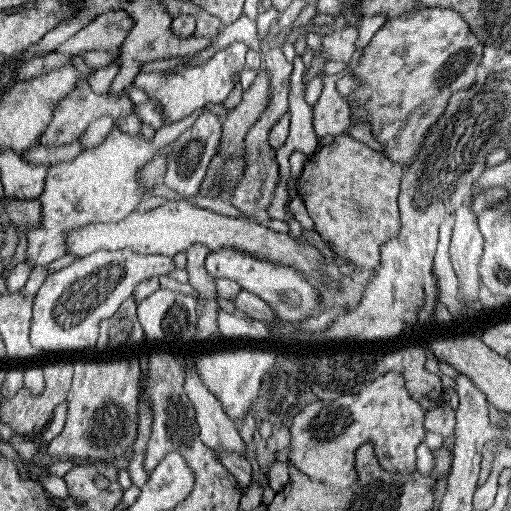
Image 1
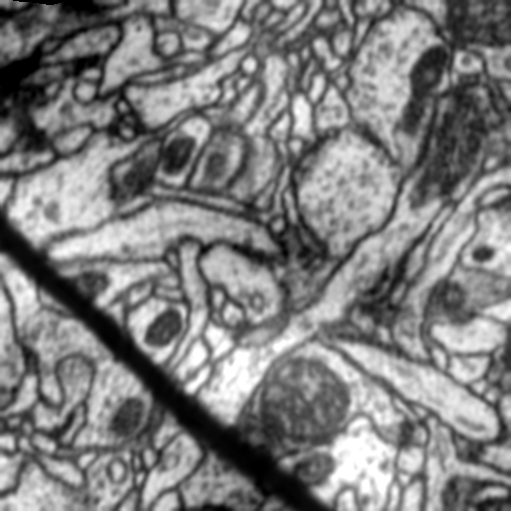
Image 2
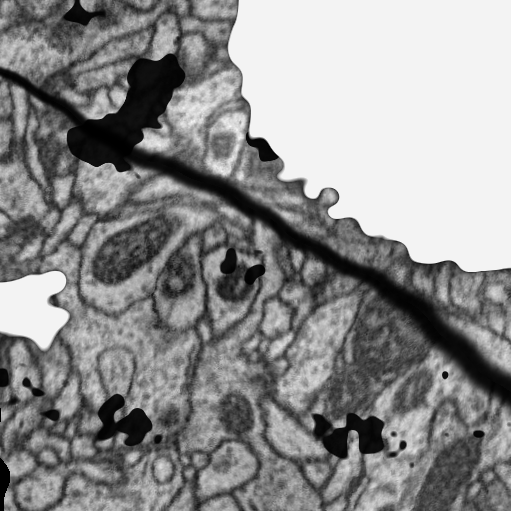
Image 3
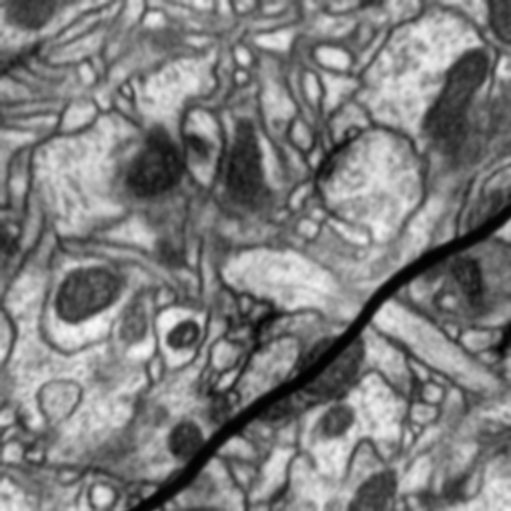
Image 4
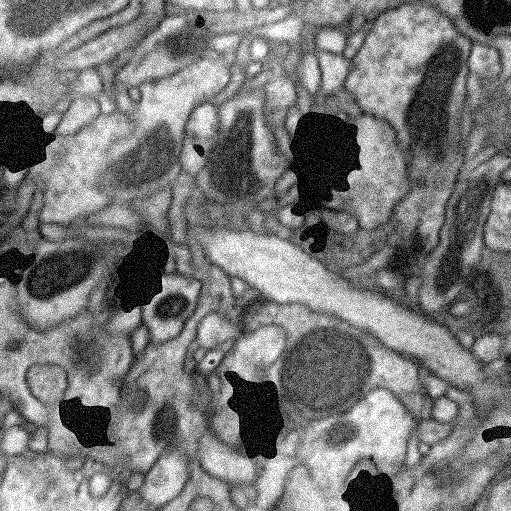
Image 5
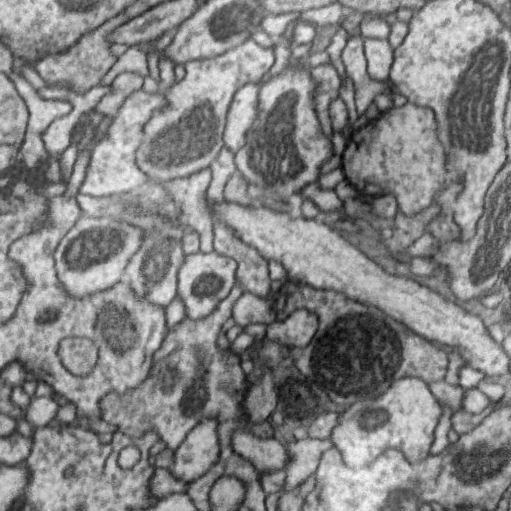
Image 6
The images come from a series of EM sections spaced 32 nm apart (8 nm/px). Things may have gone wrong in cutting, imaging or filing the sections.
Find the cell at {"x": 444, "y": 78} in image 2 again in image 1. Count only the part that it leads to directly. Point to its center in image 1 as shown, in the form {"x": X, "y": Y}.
{"x": 422, "y": 60}

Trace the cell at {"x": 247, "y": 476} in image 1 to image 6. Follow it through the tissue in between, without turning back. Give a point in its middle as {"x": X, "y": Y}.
{"x": 276, "y": 482}

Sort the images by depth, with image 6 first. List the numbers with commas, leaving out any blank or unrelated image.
6, 5, 4, 3, 2, 1

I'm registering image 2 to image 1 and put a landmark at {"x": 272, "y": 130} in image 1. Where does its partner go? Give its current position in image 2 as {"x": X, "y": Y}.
{"x": 271, "y": 125}

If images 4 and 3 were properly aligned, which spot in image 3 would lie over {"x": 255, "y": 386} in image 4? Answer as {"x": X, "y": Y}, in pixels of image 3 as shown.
{"x": 308, "y": 355}

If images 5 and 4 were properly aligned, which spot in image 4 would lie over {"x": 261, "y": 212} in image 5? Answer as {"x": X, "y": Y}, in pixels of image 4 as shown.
{"x": 276, "y": 224}

